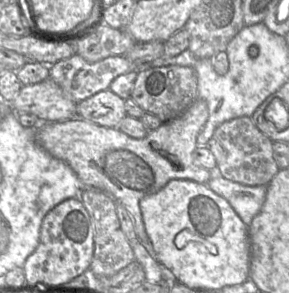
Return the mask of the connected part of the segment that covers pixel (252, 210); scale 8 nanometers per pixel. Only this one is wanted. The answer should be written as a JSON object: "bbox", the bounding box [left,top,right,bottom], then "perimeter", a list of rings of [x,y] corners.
{"bbox":[206,173,267,226],"perimeter":[[[212,173],[206,185],[214,193],[226,199],[247,226],[261,210],[267,192],[267,185],[246,186],[216,173]]]}

